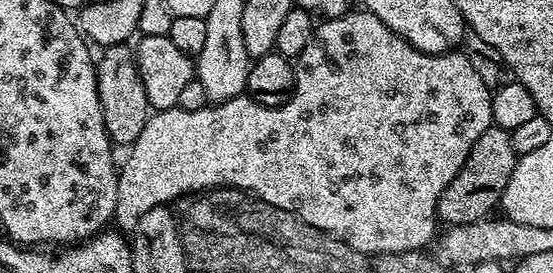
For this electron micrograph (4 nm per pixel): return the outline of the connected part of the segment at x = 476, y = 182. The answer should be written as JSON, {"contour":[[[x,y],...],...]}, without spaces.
{"contour":[[[493,125],[485,133],[481,133],[465,165],[457,173],[457,177],[449,181],[445,193],[439,198],[438,207],[435,210],[438,222],[456,227],[488,218],[494,212],[491,210],[494,207],[496,210],[502,204],[505,185],[509,185],[509,177],[513,177],[516,158],[509,131]]]}

